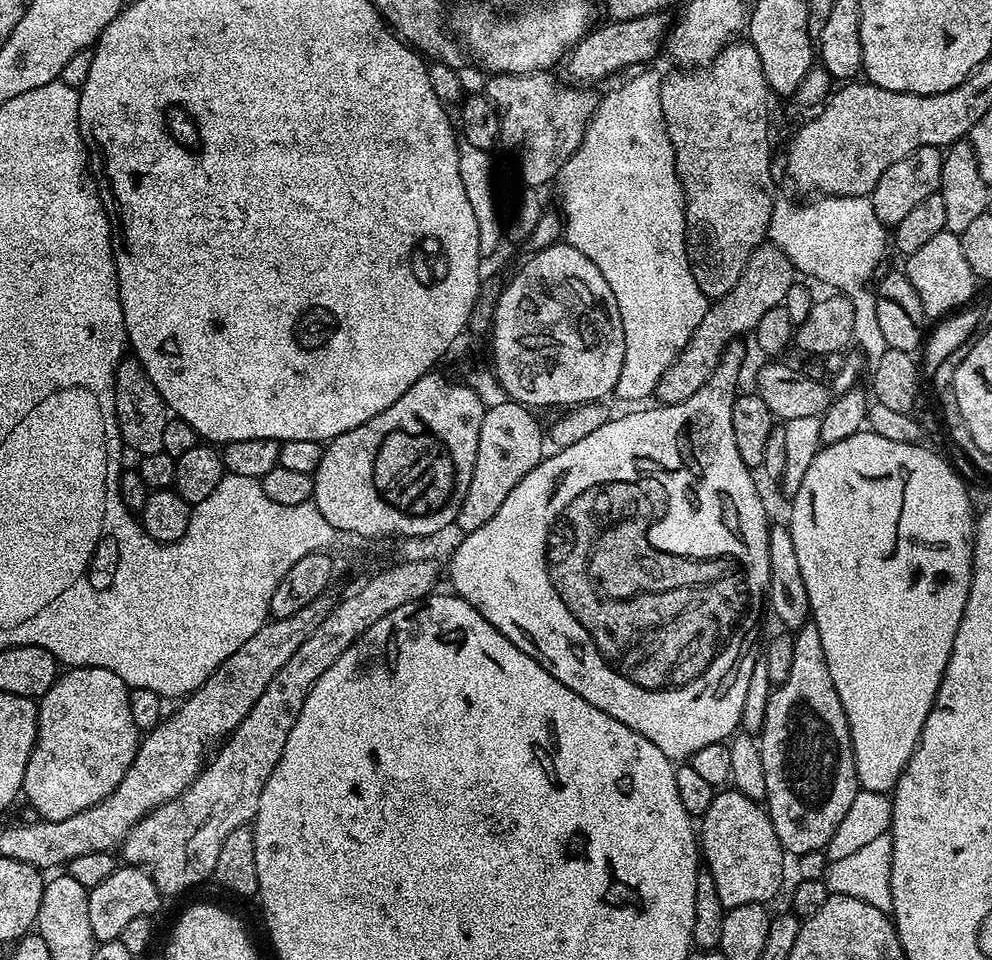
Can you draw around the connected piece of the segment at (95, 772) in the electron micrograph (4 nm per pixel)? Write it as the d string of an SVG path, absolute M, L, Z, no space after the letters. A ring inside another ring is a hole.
M68 668L61 671L57 675L55 682L50 686L50 690L46 690L46 694L39 697L36 709L36 741L32 747L30 758L26 762L26 774L24 775L22 789L23 799L28 799L29 806L36 811L35 815L39 819L61 820L62 818L70 818L70 814L78 814L82 810L102 802L123 782L126 770L130 766L130 762L134 762L134 754L139 748L142 739L142 733L140 729L134 726L134 718L130 715L129 691L128 685L122 682L122 678L118 678L118 674L114 674L110 670L102 670L101 668Z

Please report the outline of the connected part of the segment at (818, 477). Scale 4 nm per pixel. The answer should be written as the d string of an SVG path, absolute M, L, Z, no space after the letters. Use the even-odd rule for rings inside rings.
M861 430L844 441L823 445L814 462L810 462L810 470L806 470L806 478L802 478L798 494L791 497L792 521L786 524L794 538L794 554L798 554L802 582L806 582L806 598L810 598L810 620L818 626L818 634L822 634L826 666L830 666L830 678L834 678L834 690L838 690L838 698L850 726L852 753L856 759L856 781L861 789L887 794L895 789L898 778L904 773L904 767L910 762L916 743L920 741L922 726L936 701L946 662L950 662L950 654L954 650L954 638L966 610L966 598L970 594L972 581L974 512L972 516L968 488L963 478L938 453L922 445L920 442L890 442L890 438L882 438L882 434L871 430Z

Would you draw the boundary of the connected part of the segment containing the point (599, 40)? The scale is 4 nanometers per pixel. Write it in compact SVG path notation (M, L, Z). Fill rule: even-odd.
M663 11L651 12L642 18L629 20L612 20L601 26L593 27L592 31L579 40L568 53L569 81L580 86L596 86L599 80L620 72L623 68L635 69L644 66L647 60L655 58L666 44L666 37L670 31L670 20L667 20ZM635 64L640 64L636 65Z

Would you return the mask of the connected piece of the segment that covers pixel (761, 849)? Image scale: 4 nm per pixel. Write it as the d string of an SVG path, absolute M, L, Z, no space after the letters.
M717 791L710 810L699 817L698 848L707 872L714 878L714 886L718 886L718 898L722 898L725 910L768 902L784 880L786 853L778 842L772 820L757 801L741 792Z

